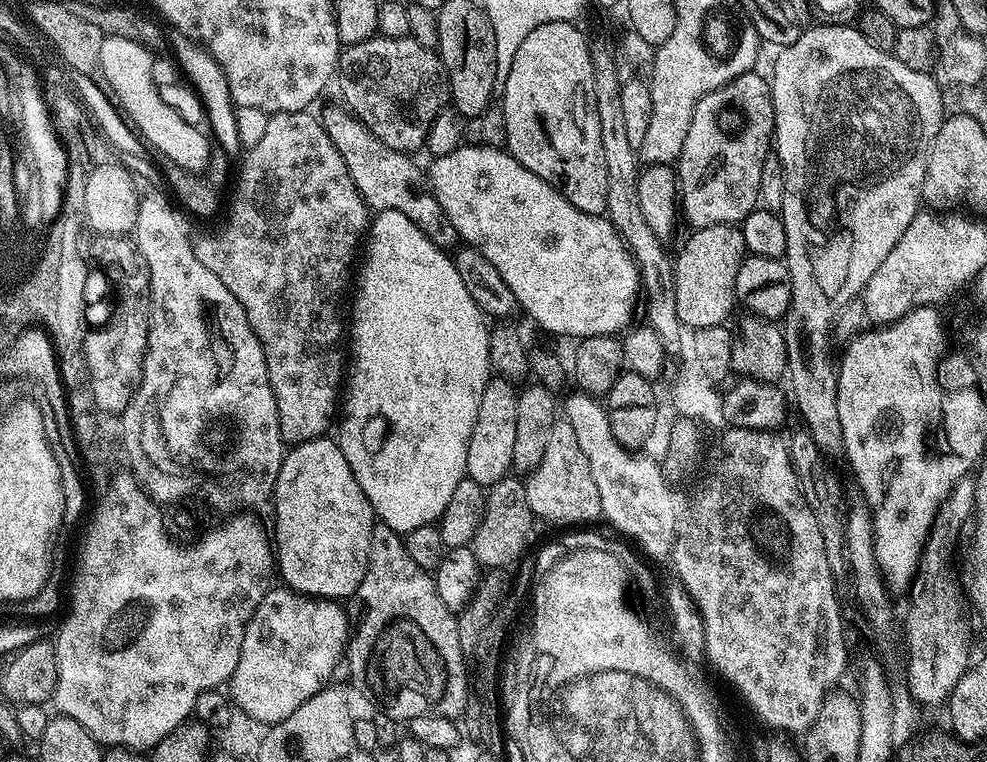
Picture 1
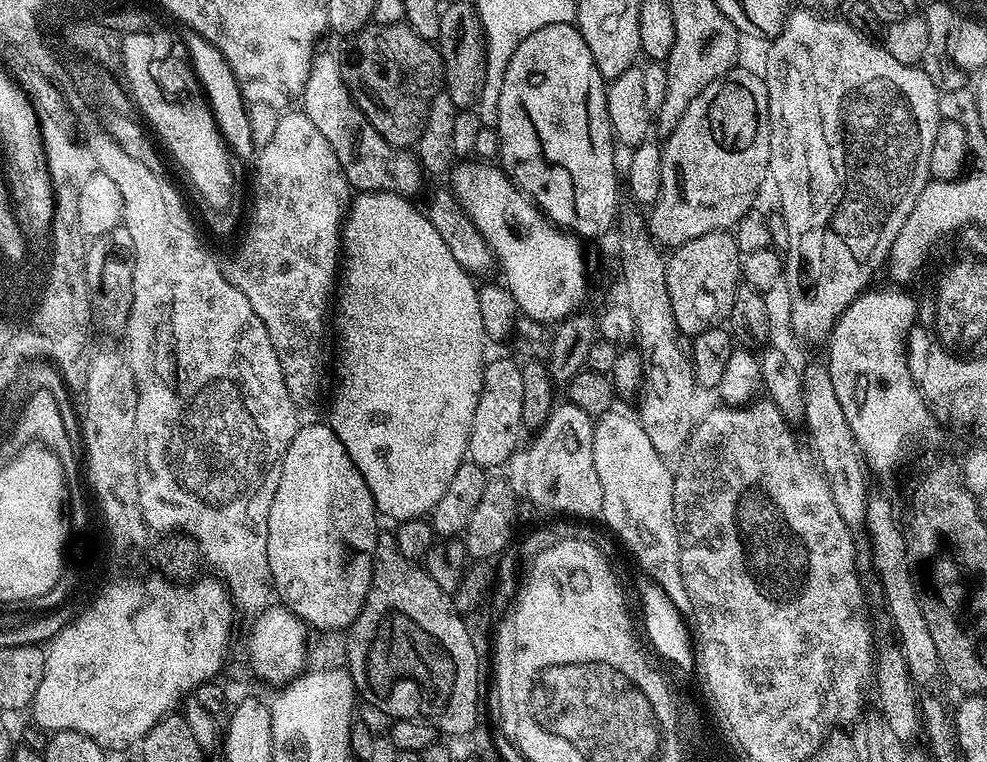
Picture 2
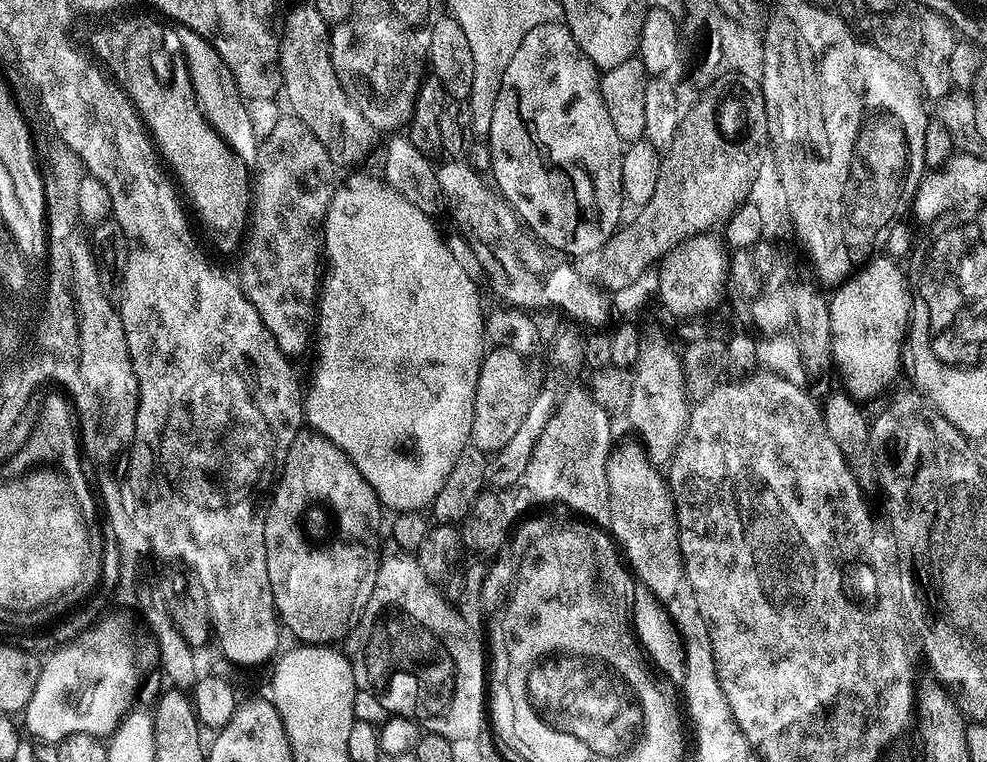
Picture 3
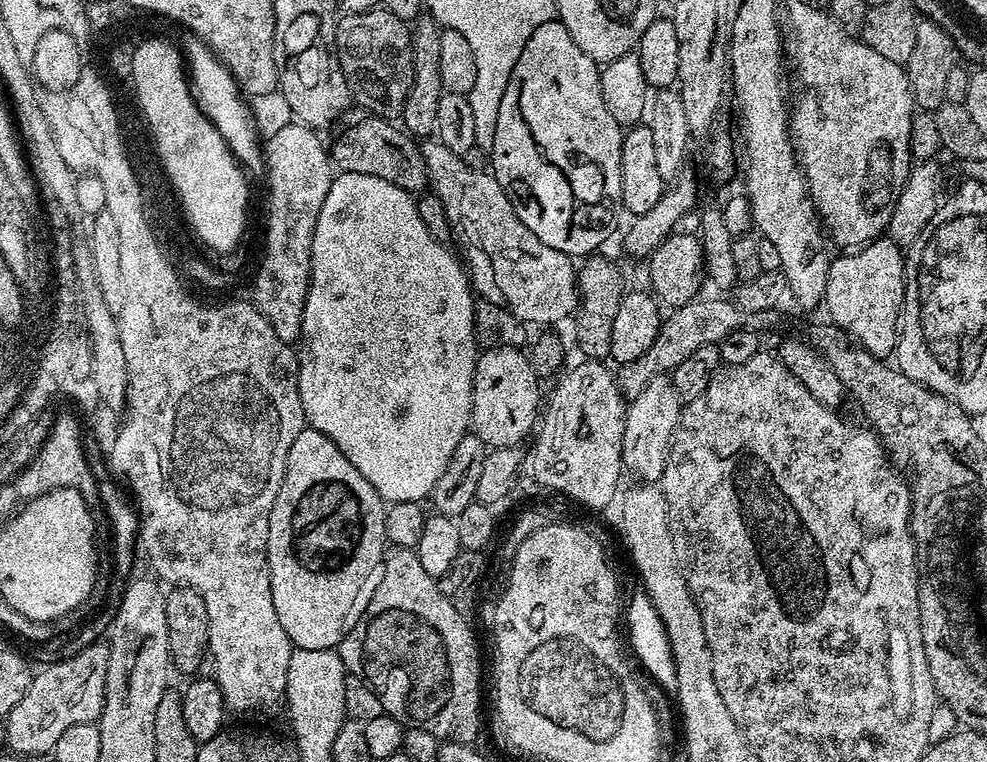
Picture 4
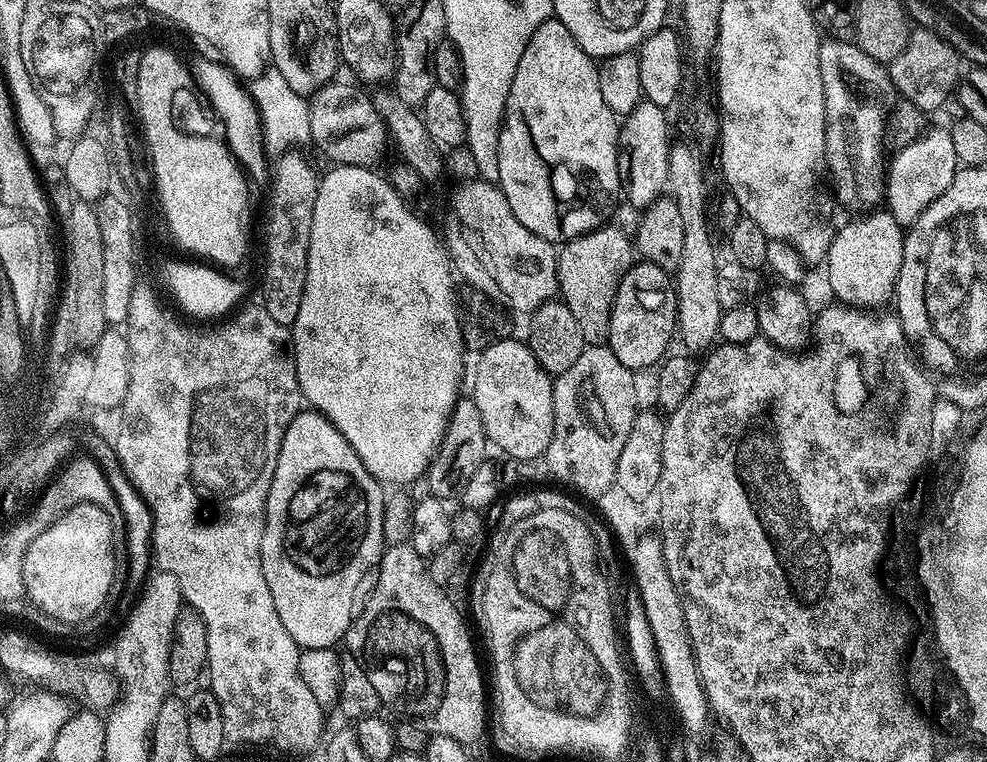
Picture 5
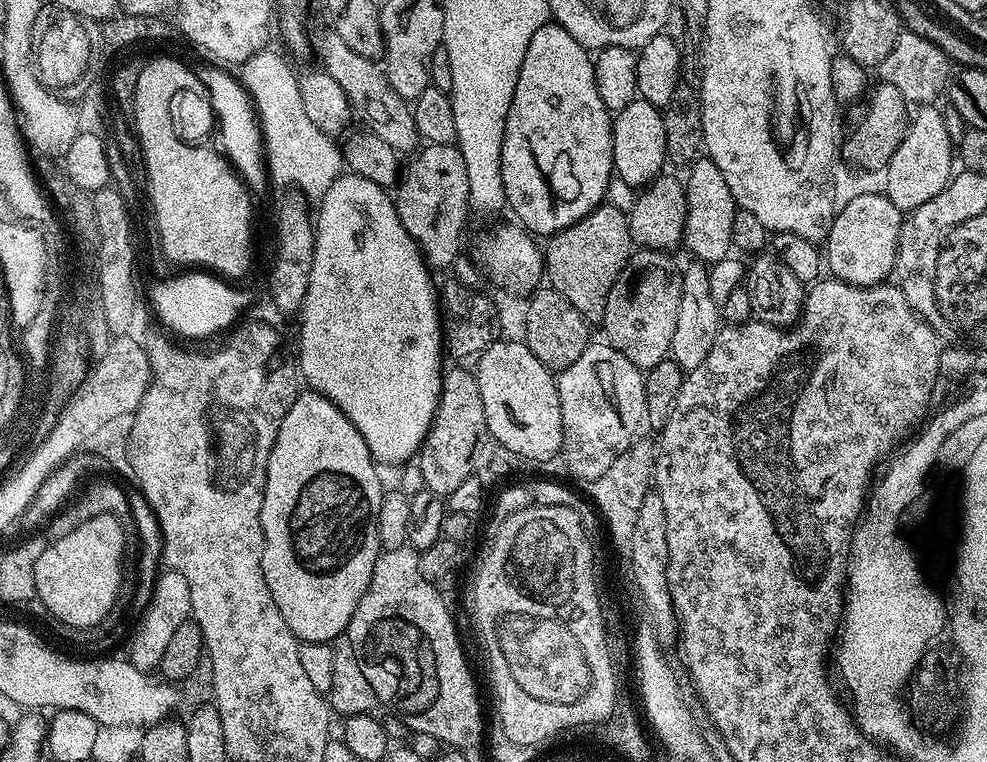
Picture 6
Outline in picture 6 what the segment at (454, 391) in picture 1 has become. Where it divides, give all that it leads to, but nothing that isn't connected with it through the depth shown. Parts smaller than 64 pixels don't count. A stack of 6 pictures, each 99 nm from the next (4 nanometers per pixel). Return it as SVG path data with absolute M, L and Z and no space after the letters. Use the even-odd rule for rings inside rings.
M342 174L330 186L330 190L326 190L326 194L319 201L320 213L317 211L314 216L314 227L316 229L316 245L314 246L314 266L310 266L310 286L306 290L306 298L304 305L300 307L298 319L300 319L300 360L298 359L298 372L311 391L322 394L334 406L338 406L338 410L342 410L342 414L346 414L346 418L350 418L350 422L358 430L358 434L362 434L362 438L366 442L366 446L370 450L373 460L384 464L397 464L403 466L413 459L420 451L420 445L423 444L426 434L432 428L432 419L436 413L436 407L440 405L440 382L442 379L442 367L440 368L440 352L442 356L442 349L444 348L444 334L442 331L442 309L438 303L438 292L434 287L432 288L432 276L424 255L420 253L420 248L414 242L412 235L406 230L406 226L402 226L402 222L398 218L398 210L396 209L396 201L390 195L389 189L378 182L371 181L370 178L362 177L353 174Z

